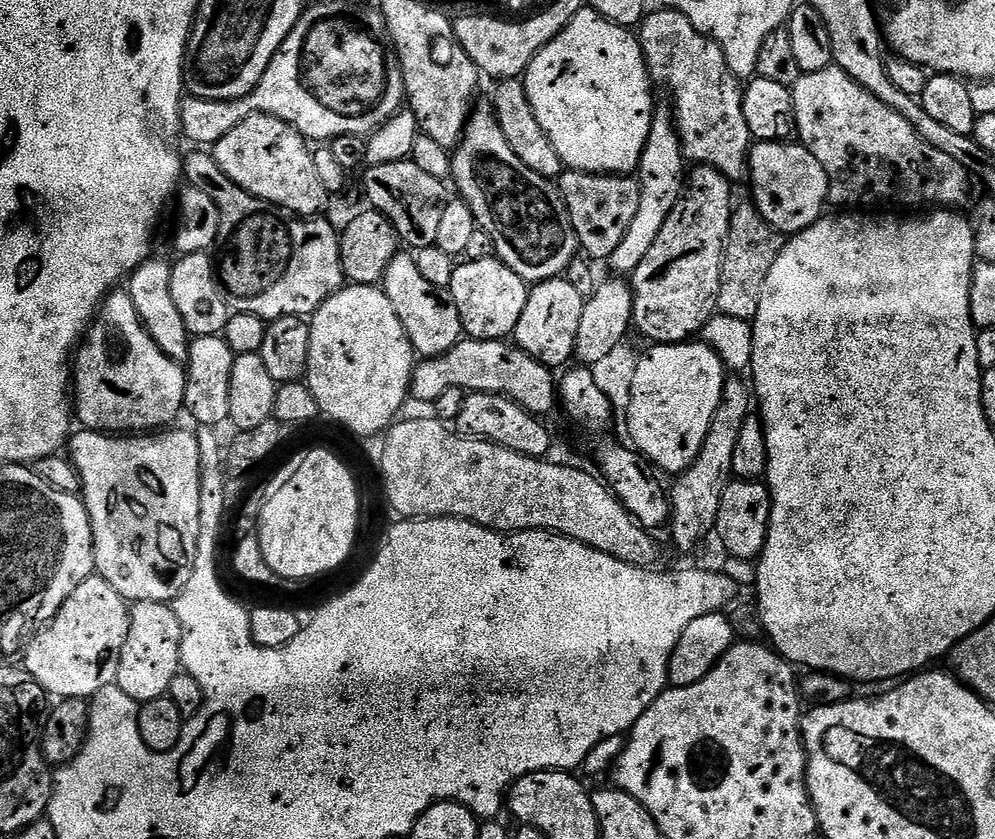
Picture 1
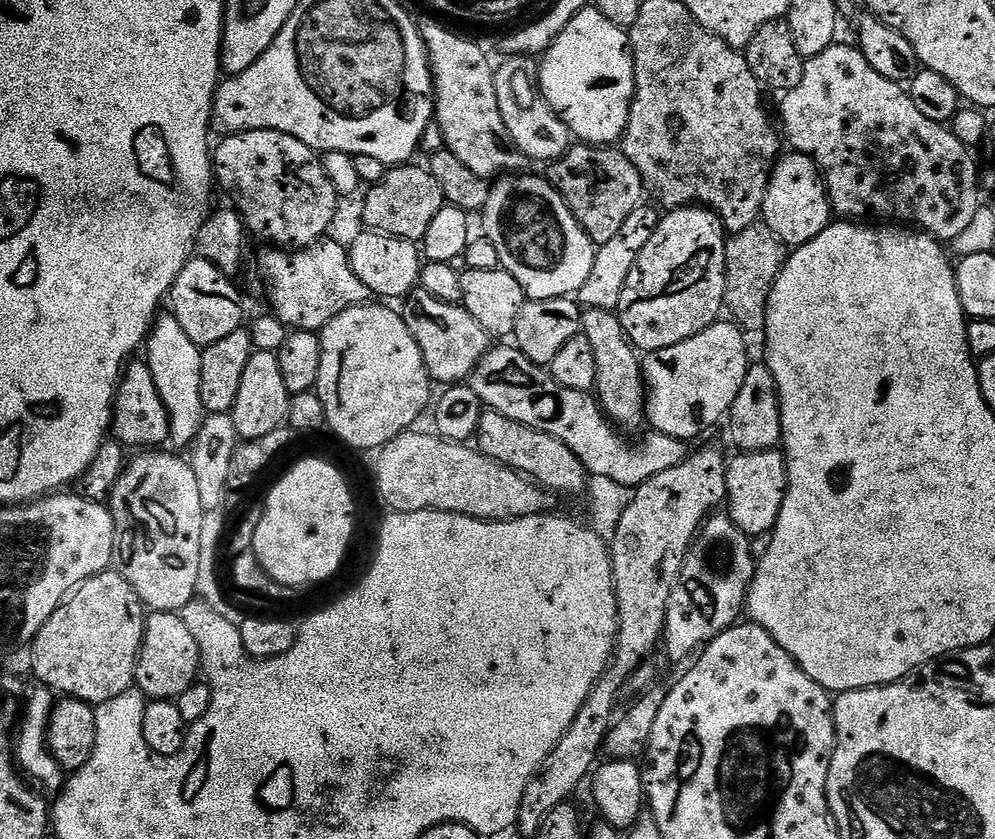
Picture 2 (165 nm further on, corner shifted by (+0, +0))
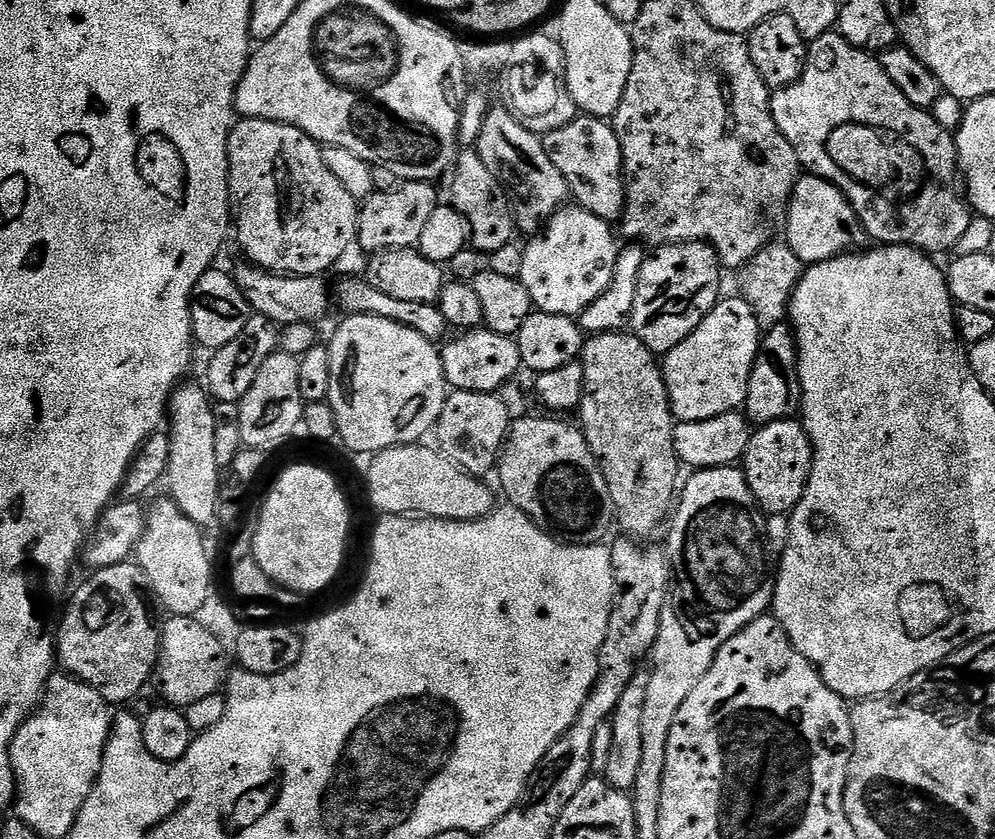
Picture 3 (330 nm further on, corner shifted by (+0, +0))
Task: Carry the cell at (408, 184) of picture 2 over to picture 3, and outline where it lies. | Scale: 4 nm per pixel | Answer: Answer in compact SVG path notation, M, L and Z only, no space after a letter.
M410 180L397 183L394 190L375 191L371 196L367 196L360 204L360 217L358 218L358 230L356 231L359 247L364 247L368 254L385 252L394 248L416 248L420 243L422 229L426 227L430 214L434 214L434 210L438 207L436 187L435 183L427 180Z

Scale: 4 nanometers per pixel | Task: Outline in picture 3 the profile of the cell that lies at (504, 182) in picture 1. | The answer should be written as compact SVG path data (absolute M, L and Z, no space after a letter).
M579 206L568 207L553 212L543 225L542 234L533 235L529 239L532 241L523 245L519 280L530 294L533 309L576 318L610 286L618 243L609 221Z

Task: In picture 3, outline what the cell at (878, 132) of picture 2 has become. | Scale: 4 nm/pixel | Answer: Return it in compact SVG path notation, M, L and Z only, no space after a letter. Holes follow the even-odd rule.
M835 30L827 32L822 38L809 43L806 66L798 82L775 89L771 98L774 122L778 130L782 130L786 142L794 146L794 154L798 154L801 165L811 175L828 180L851 202L865 233L871 239L872 236L876 239L873 241L881 245L905 244L906 247L918 248L925 254L951 253L955 249L974 216L958 187L956 142L953 133L938 126L931 111L911 104L906 94L902 94L902 90L898 90L898 86L894 86L894 82L886 78L886 70L882 70L875 55L848 44L846 38L842 38ZM870 122L884 124L870 138L870 144L862 150L870 154L870 160L876 160L878 174L866 174L852 182L848 178L842 178L842 172L838 168L832 168L832 162L828 160L828 156L824 156L824 144L840 142L844 146L850 146L854 142L854 128L866 128Z

